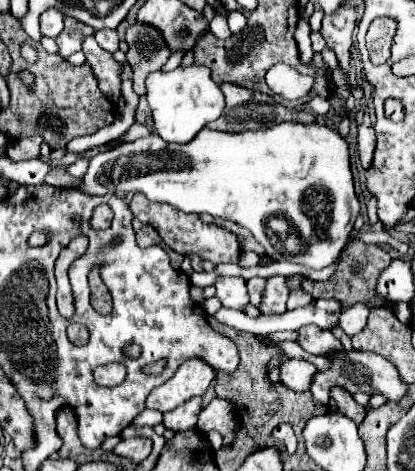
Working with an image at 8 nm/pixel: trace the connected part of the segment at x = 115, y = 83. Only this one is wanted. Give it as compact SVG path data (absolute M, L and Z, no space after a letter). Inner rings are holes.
M93 36L85 38L83 54L99 80L99 90L103 96L109 98L111 104L117 104L121 98L121 62L117 62L111 52L103 50Z

